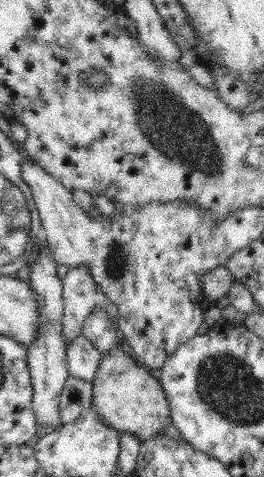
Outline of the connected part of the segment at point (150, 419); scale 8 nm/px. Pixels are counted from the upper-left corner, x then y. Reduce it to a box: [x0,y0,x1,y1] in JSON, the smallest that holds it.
[90,347,171,443]

